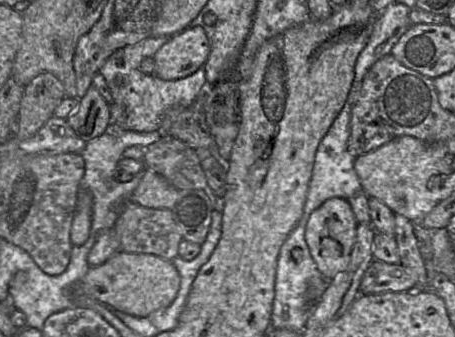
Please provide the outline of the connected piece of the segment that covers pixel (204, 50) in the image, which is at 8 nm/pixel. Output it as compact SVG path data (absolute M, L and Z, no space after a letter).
M187 27L170 39L152 57L155 75L162 80L188 77L203 68L210 44L202 27Z

